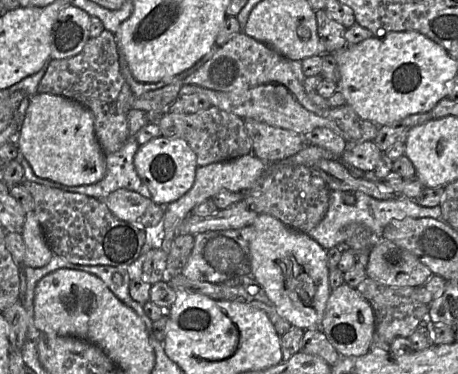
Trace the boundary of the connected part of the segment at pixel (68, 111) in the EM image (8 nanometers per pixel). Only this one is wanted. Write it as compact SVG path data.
M38 92L30 98L20 126L18 149L34 173L42 179L66 186L91 185L103 179L105 154L95 136L91 111L60 95Z

